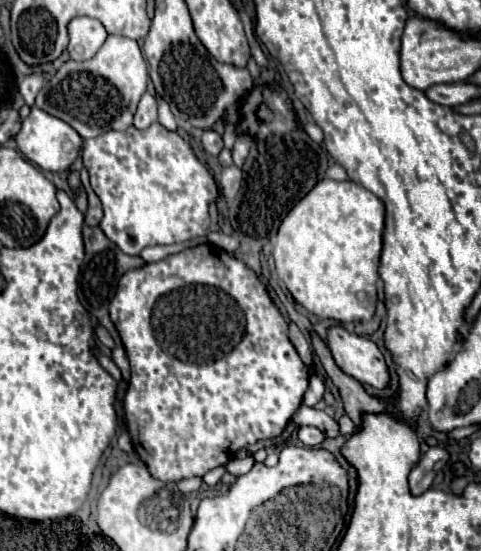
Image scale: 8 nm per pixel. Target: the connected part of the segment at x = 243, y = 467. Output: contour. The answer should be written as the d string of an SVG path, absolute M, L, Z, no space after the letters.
M250 454L250 456L242 458L242 460L238 460L238 458L230 460L228 466L226 466L226 470L228 470L230 474L234 474L234 476L242 476L242 474L246 474L252 466L254 466L254 456Z

